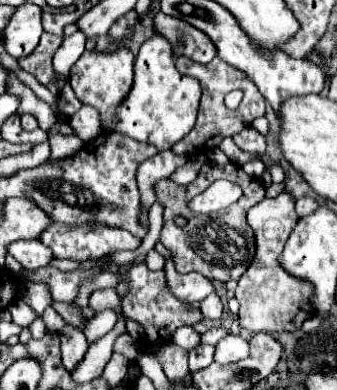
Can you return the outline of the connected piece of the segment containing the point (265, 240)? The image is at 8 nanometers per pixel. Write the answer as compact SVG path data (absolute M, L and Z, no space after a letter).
M280 194L268 200L268 204L256 204L248 212L248 224L256 236L256 256L238 280L236 298L240 302L240 326L254 334L298 330L300 324L314 312L314 308L308 304L312 286L304 284L302 280L292 280L292 276L288 276L288 272L284 272L278 264L278 256L296 222L298 216L294 212L294 200L290 194Z

